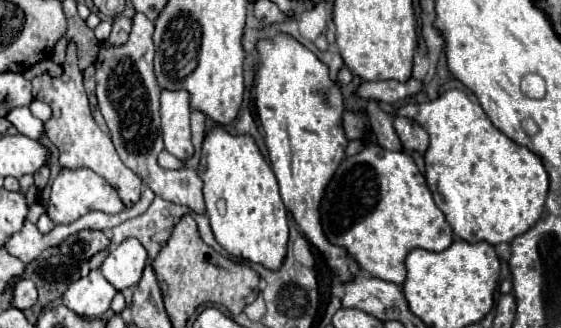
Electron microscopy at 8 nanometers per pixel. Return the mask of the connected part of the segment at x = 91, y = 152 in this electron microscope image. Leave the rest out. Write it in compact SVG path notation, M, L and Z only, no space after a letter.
M69 41L67 59L63 63L61 77L41 75L41 77L35 77L31 83L33 83L33 97L47 103L53 109L53 117L45 123L45 135L59 149L61 167L67 167L67 169L87 167L87 169L95 171L97 175L101 175L119 193L121 201L127 207L137 203L143 183L131 169L127 169L123 165L123 161L119 159L119 155L111 143L111 137L99 129L99 125L95 123L95 119L91 115L89 101L87 101L87 95L83 89L83 73L77 67L77 45L73 41Z

